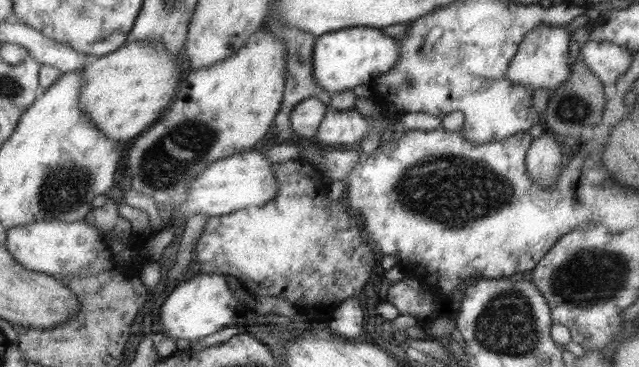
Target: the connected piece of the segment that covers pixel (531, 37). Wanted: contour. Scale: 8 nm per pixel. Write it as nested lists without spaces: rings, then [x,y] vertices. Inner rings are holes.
[[[538,25],[530,29],[506,70],[506,79],[510,83],[526,85],[532,92],[535,89],[548,89],[549,93],[554,93],[570,79],[572,73],[573,65],[568,54],[571,35],[572,31],[564,25]]]

